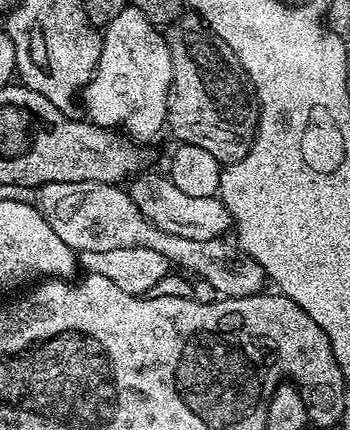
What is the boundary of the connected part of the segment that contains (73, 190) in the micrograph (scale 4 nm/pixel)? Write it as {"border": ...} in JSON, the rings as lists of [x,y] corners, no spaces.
{"border":[[[50,182],[36,194],[36,205],[54,234],[72,251],[113,251],[129,246],[145,246],[176,265],[200,276],[212,286],[219,297],[257,296],[266,284],[264,271],[248,256],[231,252],[223,241],[200,241],[164,232],[148,222],[131,200],[130,194],[119,185],[96,182]]]}

